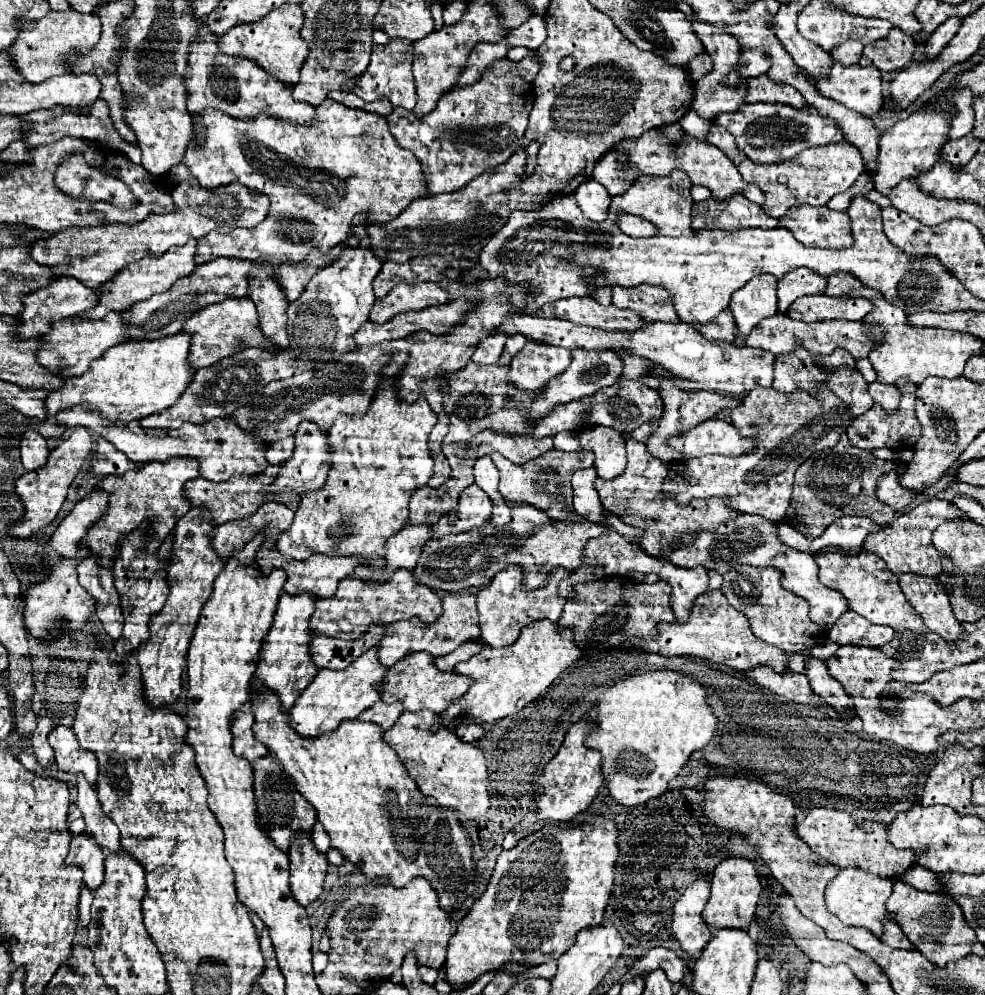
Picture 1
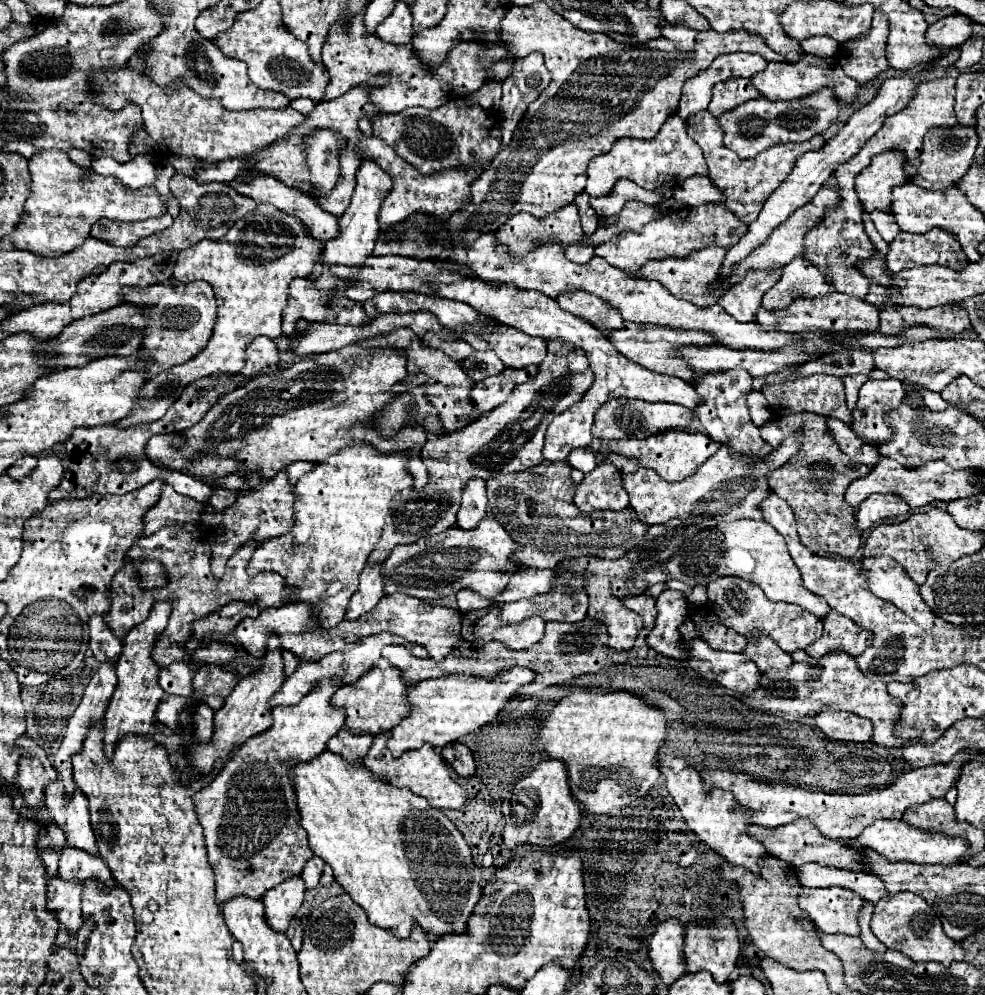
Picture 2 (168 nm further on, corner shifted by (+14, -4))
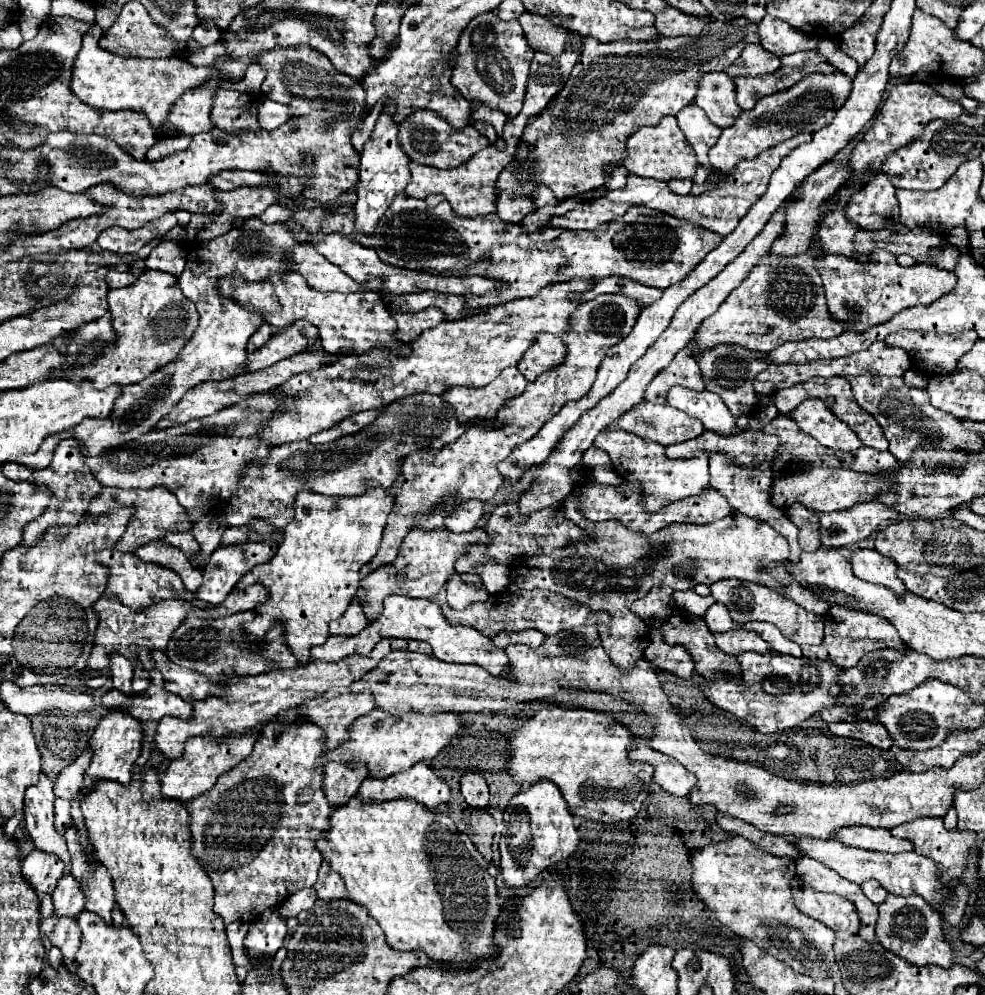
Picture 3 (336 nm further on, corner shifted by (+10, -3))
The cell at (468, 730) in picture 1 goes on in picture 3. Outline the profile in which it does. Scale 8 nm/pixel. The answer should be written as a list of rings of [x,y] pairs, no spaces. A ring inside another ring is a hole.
[[[468,771],[460,781],[460,791],[470,807],[484,809],[488,805],[488,785],[480,773]]]

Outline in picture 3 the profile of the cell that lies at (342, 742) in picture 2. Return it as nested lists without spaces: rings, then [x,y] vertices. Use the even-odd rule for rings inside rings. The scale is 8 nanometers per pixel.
[[[328,763],[324,769],[322,791],[330,807],[340,807],[348,803],[348,799],[352,799],[358,793],[358,787],[362,785],[364,777],[364,767],[350,769],[350,765],[344,763]]]

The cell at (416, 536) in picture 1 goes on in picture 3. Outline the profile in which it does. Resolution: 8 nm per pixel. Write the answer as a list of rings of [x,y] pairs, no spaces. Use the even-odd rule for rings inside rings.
[[[356,601],[356,603],[350,603],[350,607],[346,609],[346,613],[340,619],[336,619],[328,625],[328,633],[350,637],[350,635],[358,635],[364,627],[366,627],[366,617],[362,613],[360,601]]]

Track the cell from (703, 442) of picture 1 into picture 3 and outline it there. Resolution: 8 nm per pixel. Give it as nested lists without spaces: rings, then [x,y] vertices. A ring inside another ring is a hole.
[[[604,429],[594,439],[594,445],[604,449],[610,455],[612,465],[616,473],[622,475],[622,479],[638,483],[642,491],[642,505],[650,513],[660,511],[660,507],[666,507],[668,503],[674,503],[692,495],[700,495],[708,487],[708,481],[710,481],[708,455],[704,451],[696,453],[694,459],[670,461],[664,455],[664,447],[660,443],[652,443],[650,439],[640,439],[638,435],[632,435],[628,431],[608,431],[608,429]]]

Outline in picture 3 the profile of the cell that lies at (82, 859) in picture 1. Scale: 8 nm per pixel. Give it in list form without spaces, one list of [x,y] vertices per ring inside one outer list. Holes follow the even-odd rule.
[[[50,917],[40,923],[42,933],[52,941],[54,947],[62,951],[62,963],[68,967],[68,971],[76,973],[76,951],[82,943],[80,939],[80,927],[76,919],[68,917]]]

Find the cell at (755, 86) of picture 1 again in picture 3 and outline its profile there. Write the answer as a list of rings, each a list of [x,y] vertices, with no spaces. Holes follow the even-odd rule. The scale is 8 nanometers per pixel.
[[[708,73],[700,77],[700,87],[694,103],[708,115],[708,119],[720,127],[730,127],[742,109],[736,103],[734,79],[726,73]]]

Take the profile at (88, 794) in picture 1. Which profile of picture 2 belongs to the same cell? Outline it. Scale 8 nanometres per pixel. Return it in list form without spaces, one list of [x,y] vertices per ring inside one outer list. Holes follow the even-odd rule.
[[[68,844],[64,846],[64,852],[60,856],[58,874],[60,878],[74,882],[84,882],[86,878],[98,878],[100,882],[104,880],[106,886],[114,884],[110,868],[104,864],[104,860],[100,860],[100,856],[80,852],[80,848],[68,848]]]

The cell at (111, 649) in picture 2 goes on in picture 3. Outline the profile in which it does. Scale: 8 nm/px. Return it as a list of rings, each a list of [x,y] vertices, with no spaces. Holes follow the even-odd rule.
[[[112,657],[112,663],[110,663],[110,673],[112,673],[112,683],[114,683],[114,689],[122,691],[124,695],[130,695],[132,693],[132,665],[128,663],[128,659],[124,657]]]

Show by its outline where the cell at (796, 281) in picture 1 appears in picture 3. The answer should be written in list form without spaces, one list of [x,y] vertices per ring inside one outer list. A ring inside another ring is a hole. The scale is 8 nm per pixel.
[[[876,249],[870,255],[868,265],[860,265],[854,259],[842,255],[826,255],[824,259],[816,259],[818,273],[824,281],[828,311],[838,321],[844,323],[844,331],[864,333],[874,325],[888,323],[894,313],[914,307],[914,305],[930,305],[956,285],[956,275],[952,271],[944,271],[932,265],[914,265],[900,267],[896,257],[890,251]]]

